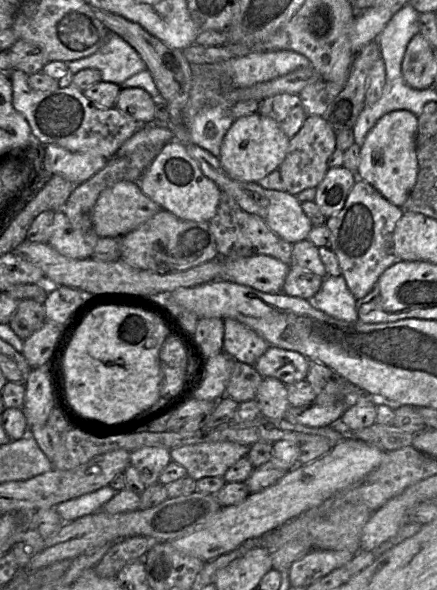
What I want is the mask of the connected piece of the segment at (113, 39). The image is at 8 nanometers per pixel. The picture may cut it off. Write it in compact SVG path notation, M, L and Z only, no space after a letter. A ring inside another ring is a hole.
M114 33L110 34L107 42L94 54L66 64L70 75L82 69L93 68L101 72L102 81L117 85L147 69L139 54Z

